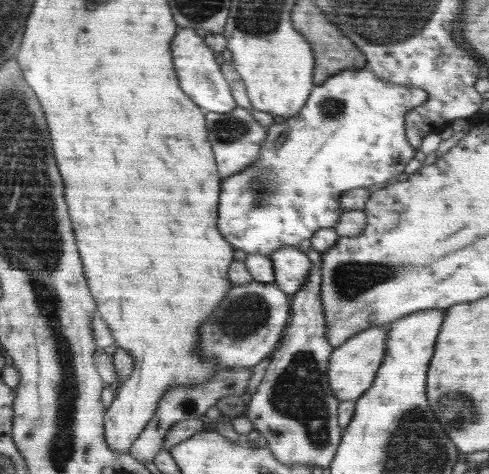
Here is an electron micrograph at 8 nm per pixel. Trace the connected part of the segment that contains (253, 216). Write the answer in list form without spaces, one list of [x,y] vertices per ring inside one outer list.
[[[366,66],[358,70],[344,70],[339,74],[331,76],[330,79],[324,80],[324,83],[315,86],[308,100],[308,108],[300,112],[300,116],[288,118],[281,123],[274,123],[268,127],[266,141],[262,143],[260,151],[260,160],[248,168],[238,171],[234,176],[224,178],[224,192],[220,192],[220,232],[232,240],[232,246],[236,250],[242,250],[246,254],[260,254],[262,256],[271,256],[275,251],[283,247],[300,248],[301,252],[309,252],[311,240],[316,236],[320,228],[333,228],[339,223],[343,216],[343,208],[340,208],[340,198],[344,192],[352,191],[359,188],[366,188],[372,184],[380,182],[395,181],[398,176],[404,176],[408,172],[408,164],[416,160],[416,148],[412,148],[411,142],[407,138],[407,130],[404,128],[406,116],[414,107],[420,106],[427,99],[427,92],[418,87],[400,86],[400,84],[390,84],[380,78],[376,78],[373,70]]]

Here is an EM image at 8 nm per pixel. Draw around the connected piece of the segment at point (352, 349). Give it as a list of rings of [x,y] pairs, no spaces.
[[[394,321],[368,327],[351,336],[346,343],[334,348],[328,370],[329,384],[336,399],[358,400],[376,380],[384,356],[387,354],[387,335]]]

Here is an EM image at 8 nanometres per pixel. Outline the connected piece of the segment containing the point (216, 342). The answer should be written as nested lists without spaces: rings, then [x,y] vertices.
[[[255,281],[242,286],[233,285],[217,310],[200,326],[200,340],[196,347],[200,349],[200,353],[204,357],[216,359],[216,363],[222,370],[252,368],[256,364],[262,363],[264,358],[268,358],[274,350],[277,350],[276,344],[280,342],[280,336],[284,330],[287,330],[288,318],[290,318],[290,302],[288,302],[286,292],[278,285]]]

